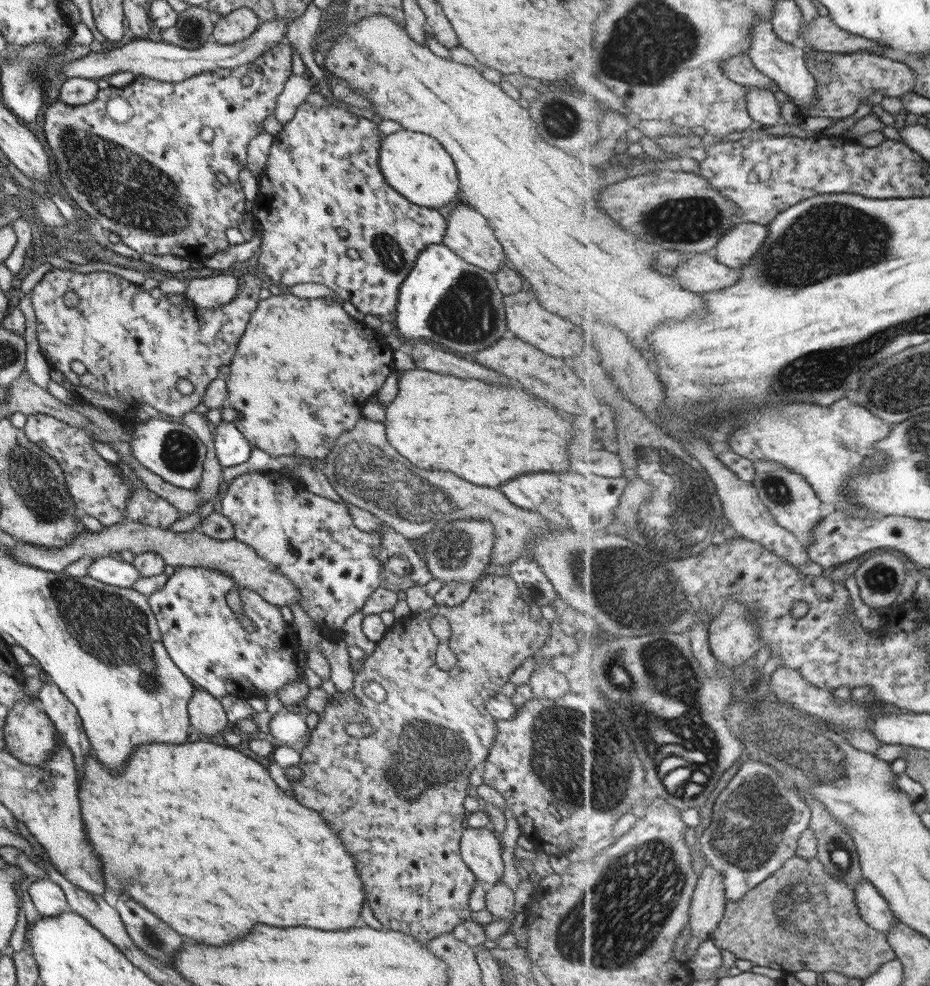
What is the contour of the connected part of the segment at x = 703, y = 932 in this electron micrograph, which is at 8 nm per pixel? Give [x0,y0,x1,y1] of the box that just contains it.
[690,863,726,940]

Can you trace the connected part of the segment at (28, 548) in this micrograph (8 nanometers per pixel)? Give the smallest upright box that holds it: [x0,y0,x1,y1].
[6,521,300,607]

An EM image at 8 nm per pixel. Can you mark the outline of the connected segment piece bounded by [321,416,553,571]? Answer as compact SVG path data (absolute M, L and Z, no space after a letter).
M363 416L336 438L333 448L323 458L321 471L344 502L370 512L406 539L421 539L428 531L446 522L463 519L489 521L494 528L490 559L500 571L521 556L524 546L533 537L545 529L553 529L553 525L539 513L511 504L497 489L470 484L451 472L421 470L389 446L382 422Z

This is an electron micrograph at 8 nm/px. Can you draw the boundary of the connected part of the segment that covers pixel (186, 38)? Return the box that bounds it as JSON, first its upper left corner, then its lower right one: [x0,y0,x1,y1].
[160,6,213,50]

